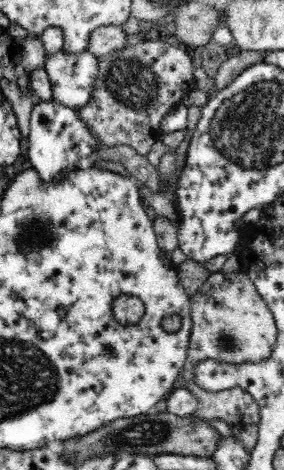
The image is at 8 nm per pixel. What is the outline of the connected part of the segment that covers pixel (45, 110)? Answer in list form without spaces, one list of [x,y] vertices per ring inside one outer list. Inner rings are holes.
[[[56,100],[39,101],[31,111],[28,155],[32,168],[40,174],[44,181],[57,180],[62,171],[70,167],[80,168],[88,162],[92,151],[100,151],[101,145],[97,145],[97,139],[79,118],[77,110],[69,108]]]

